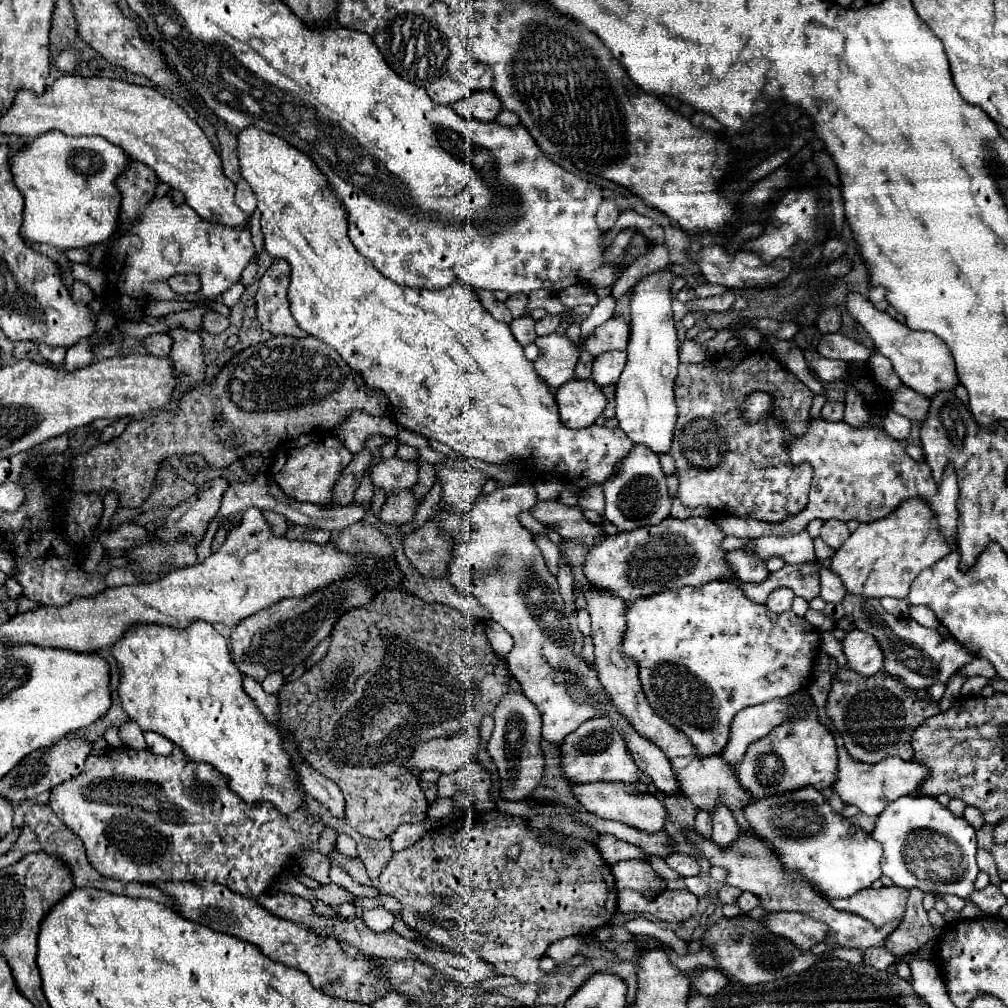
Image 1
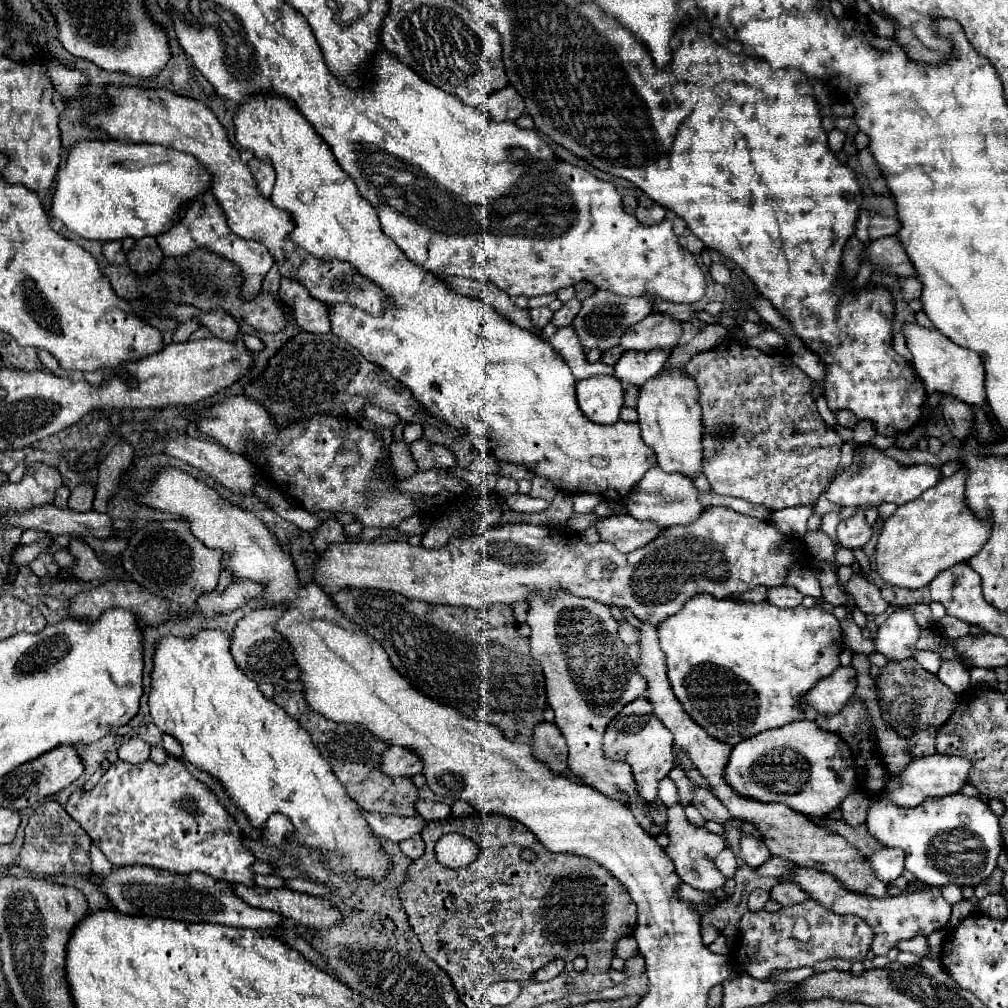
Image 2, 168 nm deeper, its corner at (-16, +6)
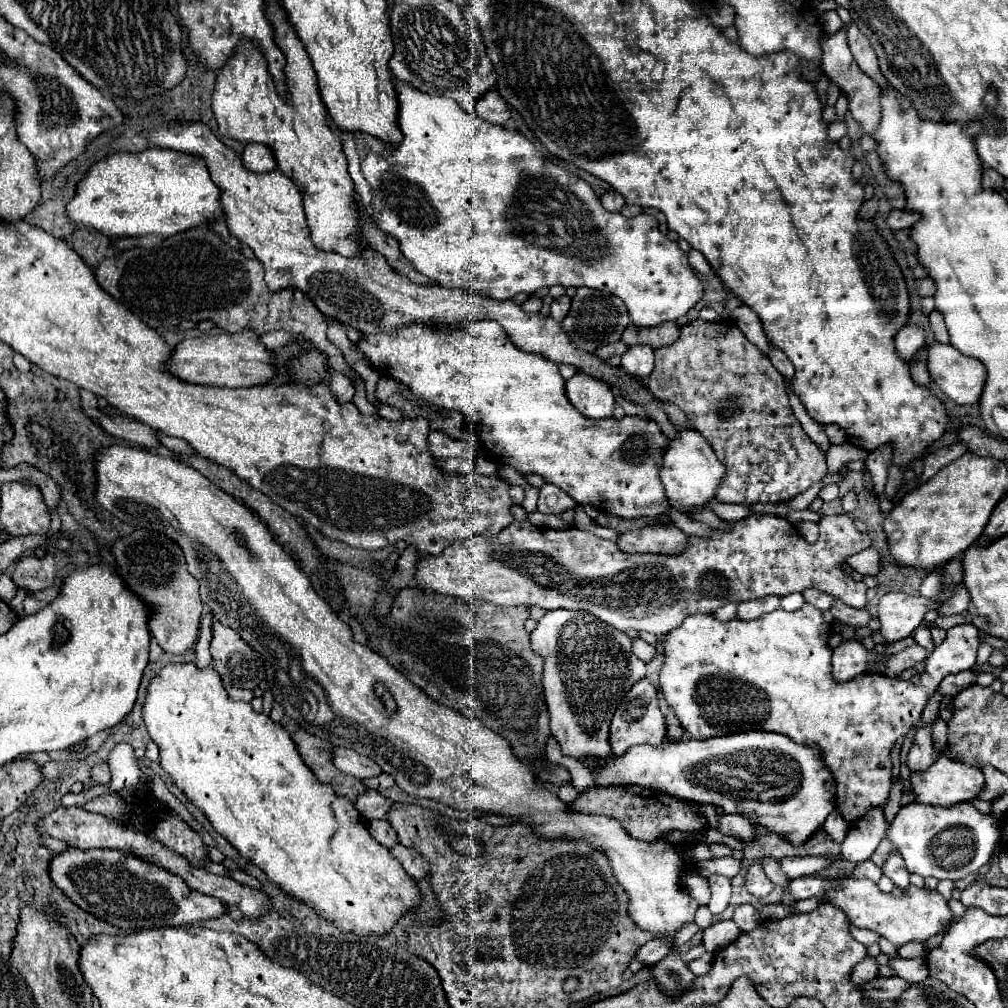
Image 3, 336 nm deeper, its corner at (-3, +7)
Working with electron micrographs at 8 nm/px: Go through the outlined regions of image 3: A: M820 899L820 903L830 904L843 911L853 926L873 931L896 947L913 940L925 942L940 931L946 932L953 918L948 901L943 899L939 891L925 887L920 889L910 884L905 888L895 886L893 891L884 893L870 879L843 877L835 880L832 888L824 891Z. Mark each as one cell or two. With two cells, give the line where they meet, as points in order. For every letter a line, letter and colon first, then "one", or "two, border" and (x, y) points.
A: one

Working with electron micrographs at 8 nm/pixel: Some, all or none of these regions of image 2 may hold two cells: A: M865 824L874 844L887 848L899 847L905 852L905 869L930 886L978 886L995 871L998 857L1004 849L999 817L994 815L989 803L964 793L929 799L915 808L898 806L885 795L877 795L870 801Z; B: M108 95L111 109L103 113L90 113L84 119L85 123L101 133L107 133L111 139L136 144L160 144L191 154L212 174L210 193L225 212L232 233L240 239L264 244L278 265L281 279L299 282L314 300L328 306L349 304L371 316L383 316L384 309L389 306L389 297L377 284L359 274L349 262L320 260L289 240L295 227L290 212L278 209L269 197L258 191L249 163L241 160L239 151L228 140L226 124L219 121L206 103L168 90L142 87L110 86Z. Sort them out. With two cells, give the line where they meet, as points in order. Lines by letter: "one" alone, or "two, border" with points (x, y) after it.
A: one
B: one

